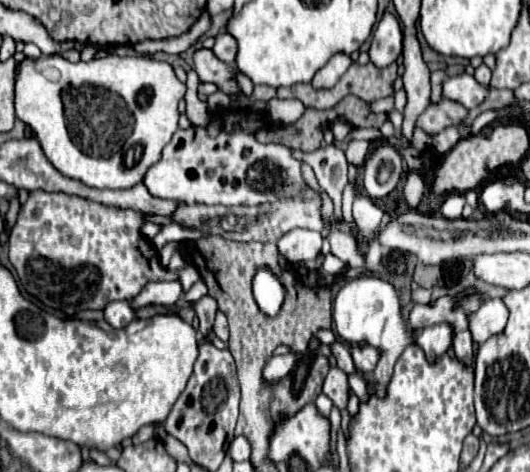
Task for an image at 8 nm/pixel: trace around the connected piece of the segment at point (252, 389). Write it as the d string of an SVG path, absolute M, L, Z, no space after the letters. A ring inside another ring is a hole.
M203 237L199 241L189 243L187 253L193 265L199 269L205 283L209 285L209 295L217 299L219 311L223 311L229 321L231 329L229 351L235 359L241 383L241 409L239 409L241 415L263 415L267 413L267 409L273 409L273 401L275 401L275 417L293 415L293 411L285 411L285 407L289 407L289 383L293 381L287 377L279 381L275 387L267 387L263 385L261 371L277 345L289 345L293 351L305 353L311 335L317 329L331 329L331 291L325 287L307 289L295 275L283 271L283 283L287 285L287 303L277 319L269 319L267 315L261 315L261 311L257 311L257 305L253 303L251 279L255 269L263 261L275 261L275 271L281 271L281 267L277 265L277 247L273 243L239 243L227 241L223 237ZM205 243L209 243L209 251L213 251L215 267L207 265L203 253ZM269 393L271 393L271 407L269 407Z

